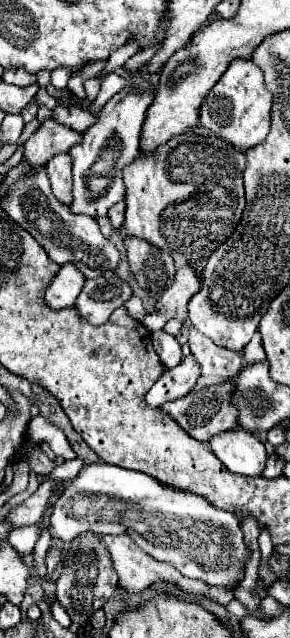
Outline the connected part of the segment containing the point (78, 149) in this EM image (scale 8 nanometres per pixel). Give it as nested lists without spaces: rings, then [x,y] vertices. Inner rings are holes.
[[[141,68],[139,74],[153,84],[153,90],[141,92],[133,86],[127,86],[121,92],[117,92],[99,112],[99,120],[83,132],[81,144],[77,144],[69,150],[69,154],[73,158],[73,202],[71,202],[73,214],[87,214],[93,218],[101,218],[101,216],[107,216],[107,210],[113,204],[123,200],[123,194],[125,194],[123,166],[129,164],[131,160],[135,160],[135,156],[139,154],[141,126],[145,122],[145,112],[147,112],[149,104],[153,102],[155,86],[159,82],[159,74],[151,76],[151,74],[147,74],[145,68]],[[95,178],[107,178],[103,190],[97,190],[93,186]]]

